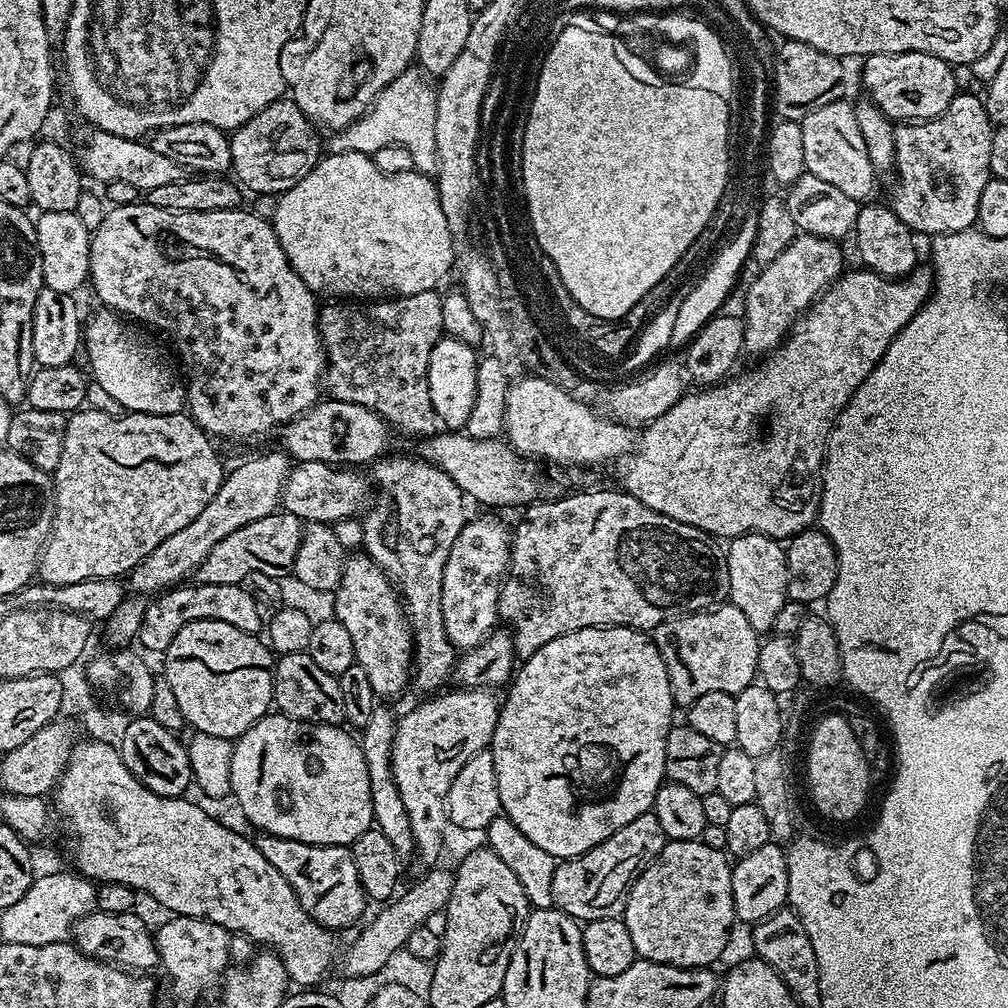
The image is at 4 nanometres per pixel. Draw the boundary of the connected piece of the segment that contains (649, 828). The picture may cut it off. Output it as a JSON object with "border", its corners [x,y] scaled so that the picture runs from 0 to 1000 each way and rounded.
{"border":[[[650,805],[638,806],[629,815],[621,815],[617,823],[605,827],[593,839],[581,843],[575,849],[553,856],[550,863],[548,896],[570,913],[582,915],[593,911],[614,910],[618,906],[627,874],[650,853],[661,836],[657,815]]]}

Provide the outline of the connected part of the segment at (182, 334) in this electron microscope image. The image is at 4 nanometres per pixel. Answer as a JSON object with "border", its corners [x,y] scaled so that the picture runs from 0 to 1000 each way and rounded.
{"border":[[[146,200],[140,202],[119,202],[103,214],[103,219],[90,231],[88,244],[89,285],[95,289],[104,307],[119,311],[143,323],[152,326],[164,325],[175,328],[179,336],[179,349],[187,361],[202,365],[194,369],[185,381],[185,405],[191,417],[211,434],[223,433],[226,437],[246,437],[249,433],[262,433],[265,429],[277,426],[294,413],[311,405],[319,393],[319,374],[323,368],[323,350],[317,336],[317,306],[313,290],[306,287],[288,262],[269,221],[250,210],[241,210],[241,205],[207,210],[171,210],[169,207],[158,207]]]}

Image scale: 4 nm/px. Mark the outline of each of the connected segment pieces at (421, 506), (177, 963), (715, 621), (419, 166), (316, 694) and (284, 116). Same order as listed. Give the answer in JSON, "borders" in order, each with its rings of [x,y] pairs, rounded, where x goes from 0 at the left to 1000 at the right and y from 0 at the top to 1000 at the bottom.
{"borders":[[[[382,450],[377,453],[376,456],[372,457],[367,464],[367,472],[373,480],[377,483],[377,497],[370,499],[368,503],[364,505],[363,511],[360,513],[362,534],[359,541],[360,547],[368,553],[370,557],[377,563],[380,563],[385,569],[385,574],[393,580],[400,596],[401,602],[405,608],[405,613],[407,616],[407,622],[411,628],[411,634],[409,637],[409,646],[411,648],[411,666],[407,676],[408,682],[410,684],[414,683],[415,686],[421,687],[417,688],[429,688],[434,685],[439,684],[440,679],[443,675],[446,675],[446,670],[450,665],[450,642],[443,631],[442,621],[439,620],[438,611],[438,573],[439,565],[442,563],[442,556],[446,551],[446,544],[450,541],[452,533],[457,529],[460,520],[462,519],[462,511],[460,512],[460,499],[462,499],[462,493],[460,487],[454,483],[450,478],[450,474],[446,474],[446,470],[442,470],[438,466],[434,460],[429,459],[427,456],[422,456],[416,451],[413,452],[389,452],[390,450]]],[[[172,908],[158,922],[154,922],[155,940],[159,943],[159,956],[167,963],[175,988],[179,992],[194,992],[205,980],[219,975],[227,959],[227,922],[195,909]]],[[[715,597],[701,605],[680,607],[666,615],[659,615],[652,623],[646,624],[645,630],[651,638],[651,644],[657,649],[657,657],[665,673],[667,693],[672,699],[687,698],[696,692],[696,688],[705,688],[707,685],[731,688],[751,674],[755,632],[744,621],[744,617],[740,617],[740,609],[736,609],[736,605],[724,597]]],[[[420,70],[400,71],[387,85],[383,85],[369,102],[369,106],[345,127],[338,127],[323,139],[328,153],[358,151],[368,155],[379,149],[379,145],[403,145],[411,156],[411,168],[424,173],[432,172],[435,161],[434,138],[432,136],[432,107],[434,88]]],[[[305,646],[284,648],[273,656],[270,664],[270,693],[281,709],[293,714],[302,714],[306,718],[334,720],[342,717],[336,674],[331,669],[319,665],[319,661],[315,661],[315,657],[312,657],[312,653],[308,653]]],[[[288,97],[274,99],[229,132],[229,170],[247,190],[287,190],[319,158],[319,135],[314,124]]]]}

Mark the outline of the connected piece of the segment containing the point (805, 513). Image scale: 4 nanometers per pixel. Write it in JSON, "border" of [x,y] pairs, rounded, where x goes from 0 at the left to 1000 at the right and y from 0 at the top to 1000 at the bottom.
{"border":[[[916,264],[910,265],[904,273],[896,276],[882,276],[864,268],[854,269],[838,269],[832,278],[827,279],[803,304],[802,309],[786,322],[785,329],[779,333],[777,339],[751,360],[754,361],[751,365],[746,365],[743,369],[731,368],[713,381],[699,384],[697,387],[690,387],[694,389],[684,388],[669,403],[665,403],[665,407],[661,407],[661,411],[657,411],[651,417],[646,418],[636,428],[640,428],[636,433],[634,430],[633,439],[630,441],[629,447],[618,457],[618,460],[620,459],[619,465],[615,468],[615,476],[619,479],[616,480],[618,487],[623,488],[629,494],[633,494],[633,498],[645,502],[645,506],[653,506],[653,510],[661,510],[675,520],[684,520],[689,524],[695,524],[697,528],[702,529],[707,534],[715,534],[714,532],[725,534],[738,532],[741,528],[755,528],[757,532],[764,532],[768,536],[778,538],[791,532],[798,525],[807,523],[813,510],[817,450],[821,433],[825,430],[825,422],[833,414],[835,406],[843,399],[847,387],[851,387],[851,383],[855,383],[855,379],[863,371],[863,367],[867,367],[867,363],[871,363],[875,351],[879,351],[885,336],[900,323],[903,315],[907,315],[907,312],[911,312],[913,305],[923,297],[923,291],[927,286],[926,271],[922,267],[920,270]]]}

